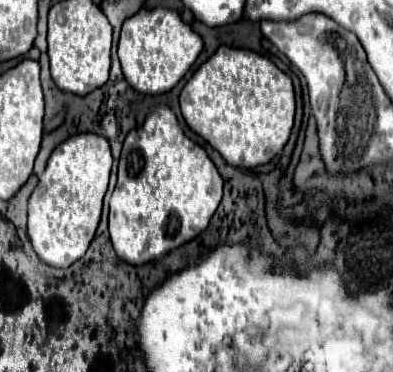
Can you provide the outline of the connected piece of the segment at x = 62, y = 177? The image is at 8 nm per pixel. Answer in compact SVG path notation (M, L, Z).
M94 133L74 135L52 151L28 201L28 237L40 261L50 267L70 267L86 253L100 221L110 169L110 145Z

